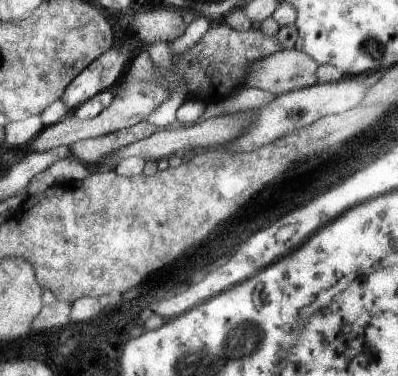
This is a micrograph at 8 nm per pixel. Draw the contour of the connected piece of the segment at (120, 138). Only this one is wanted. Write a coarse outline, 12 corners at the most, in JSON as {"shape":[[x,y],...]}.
{"shape":[[178,120],[159,129],[147,122],[73,142],[72,157],[100,163],[109,152],[159,130],[185,127]]}

